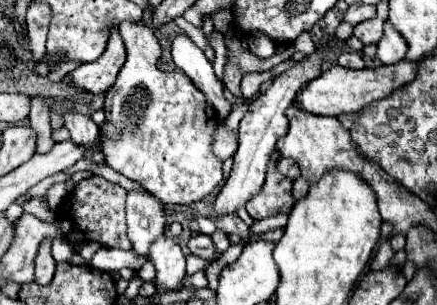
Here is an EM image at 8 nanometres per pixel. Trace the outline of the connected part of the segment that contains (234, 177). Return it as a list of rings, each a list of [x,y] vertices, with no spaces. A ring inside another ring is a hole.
[[[330,37],[326,47],[316,49],[304,61],[296,63],[290,71],[278,75],[274,79],[274,83],[272,83],[272,87],[264,95],[260,95],[246,109],[246,113],[244,113],[244,117],[240,121],[240,129],[238,129],[240,131],[240,147],[238,147],[238,153],[234,157],[232,173],[230,173],[230,179],[224,183],[224,187],[222,187],[222,191],[220,191],[218,199],[216,199],[216,205],[214,205],[216,217],[222,215],[222,213],[236,213],[238,205],[246,205],[246,201],[262,189],[266,167],[268,167],[268,159],[270,159],[272,151],[276,149],[276,141],[286,135],[286,115],[284,115],[284,111],[296,99],[298,89],[320,75],[320,65],[324,61],[324,53],[328,51],[328,45],[332,45],[332,43],[336,43],[334,37]]]

